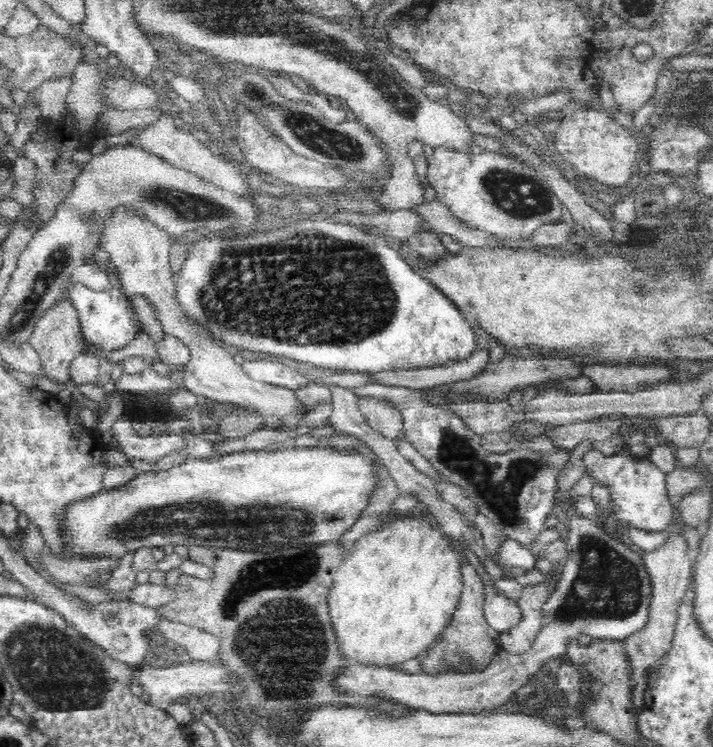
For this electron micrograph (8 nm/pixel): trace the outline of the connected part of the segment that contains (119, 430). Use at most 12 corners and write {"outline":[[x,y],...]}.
{"outline":[[132,420],[113,425],[113,441],[125,460],[154,464],[188,453],[184,435],[140,437]]}

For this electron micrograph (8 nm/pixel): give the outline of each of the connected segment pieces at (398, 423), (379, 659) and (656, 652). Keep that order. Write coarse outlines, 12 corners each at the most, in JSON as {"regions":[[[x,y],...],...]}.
{"regions":[[[357,397],[358,410],[381,436],[397,440],[403,416],[385,399]],[[426,522],[367,533],[327,596],[341,656],[390,669],[450,624],[458,554]],[[676,535],[642,556],[652,587],[648,618],[625,639],[646,704],[650,674],[672,650],[678,606],[691,585],[690,546]]]}

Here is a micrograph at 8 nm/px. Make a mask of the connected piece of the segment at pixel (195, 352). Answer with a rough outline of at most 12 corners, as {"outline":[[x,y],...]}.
{"outline":[[133,209],[106,220],[101,250],[128,296],[190,351],[183,386],[266,416],[295,390],[257,382],[176,302],[171,236]]}

